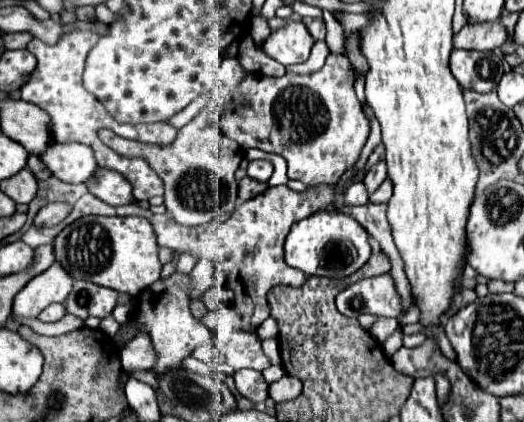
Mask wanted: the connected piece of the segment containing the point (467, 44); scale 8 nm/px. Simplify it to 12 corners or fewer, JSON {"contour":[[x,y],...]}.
{"contour":[[500,20],[466,24],[454,48],[496,50],[508,38]]}

